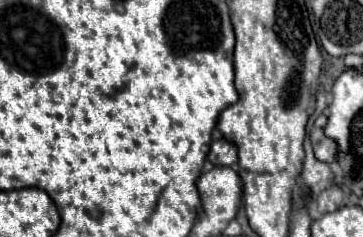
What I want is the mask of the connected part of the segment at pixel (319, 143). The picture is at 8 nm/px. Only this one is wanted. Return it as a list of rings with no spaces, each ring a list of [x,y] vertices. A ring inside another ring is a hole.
[[[320,114],[320,116],[314,120],[314,126],[312,126],[312,130],[310,130],[310,142],[312,142],[312,148],[314,148],[314,156],[316,156],[320,162],[332,164],[332,162],[336,162],[338,144],[336,144],[332,138],[326,138],[326,136],[324,136],[324,126],[326,126],[326,116]]]

